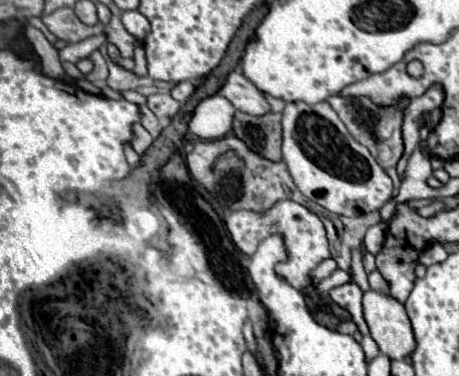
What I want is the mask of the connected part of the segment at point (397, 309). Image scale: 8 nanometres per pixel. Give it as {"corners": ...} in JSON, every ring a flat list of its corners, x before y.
{"corners":[[368,290,362,296,362,310,370,336,384,356,402,360,414,352,416,340,402,302,390,298,386,292]]}

